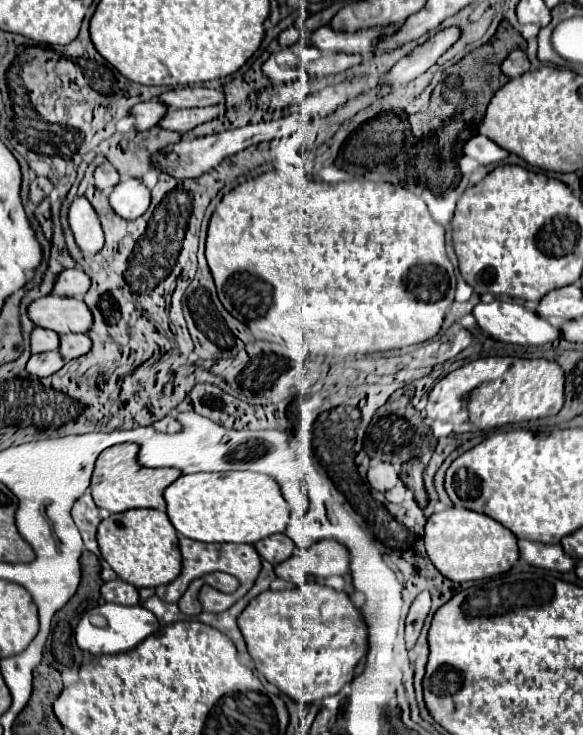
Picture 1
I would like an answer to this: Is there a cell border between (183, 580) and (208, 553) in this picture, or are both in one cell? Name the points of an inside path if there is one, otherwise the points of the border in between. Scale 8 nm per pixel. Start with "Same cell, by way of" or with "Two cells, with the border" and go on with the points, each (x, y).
Same cell, by way of (199, 568)

